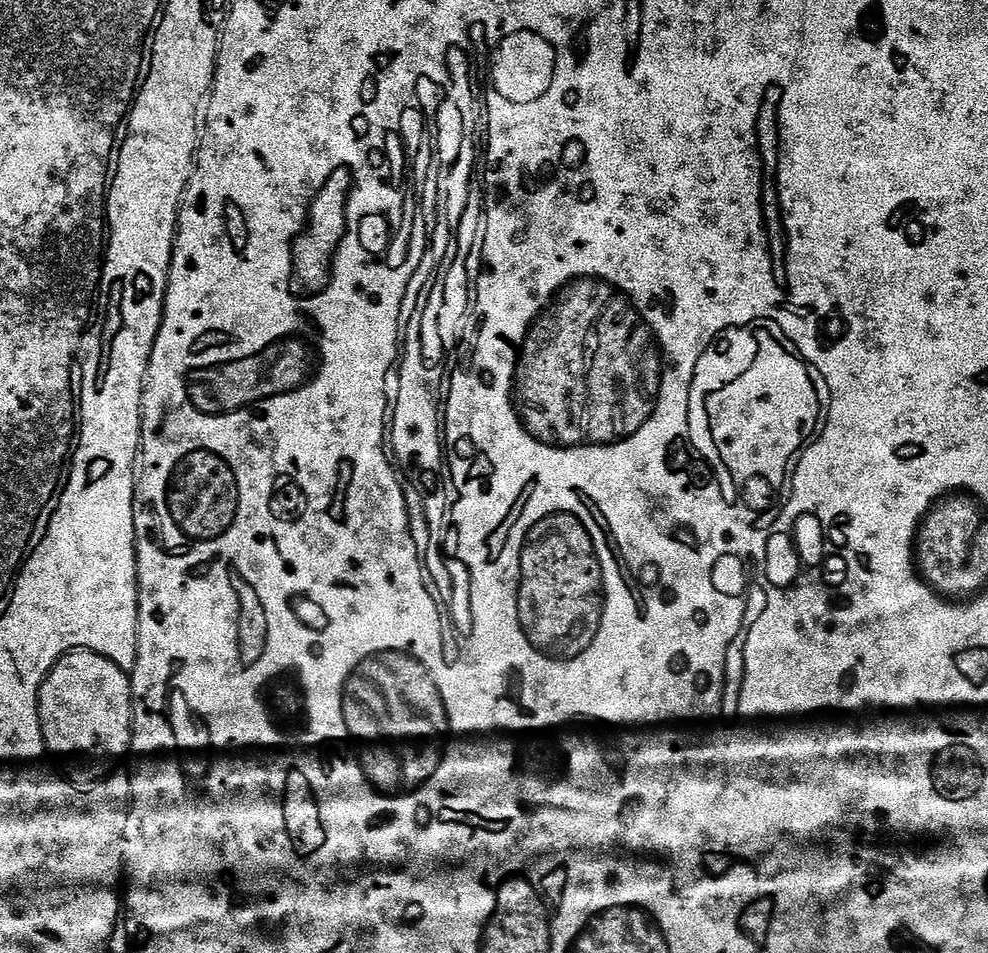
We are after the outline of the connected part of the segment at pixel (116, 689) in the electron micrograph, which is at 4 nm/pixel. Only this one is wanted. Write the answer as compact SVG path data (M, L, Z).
M83 650L65 652L42 682L36 705L45 749L51 755L53 752L58 759L64 760L63 771L73 781L84 786L91 785L113 767L111 764L115 760L129 755L132 747L132 682L129 673L114 666L114 662L110 662L103 654Z

